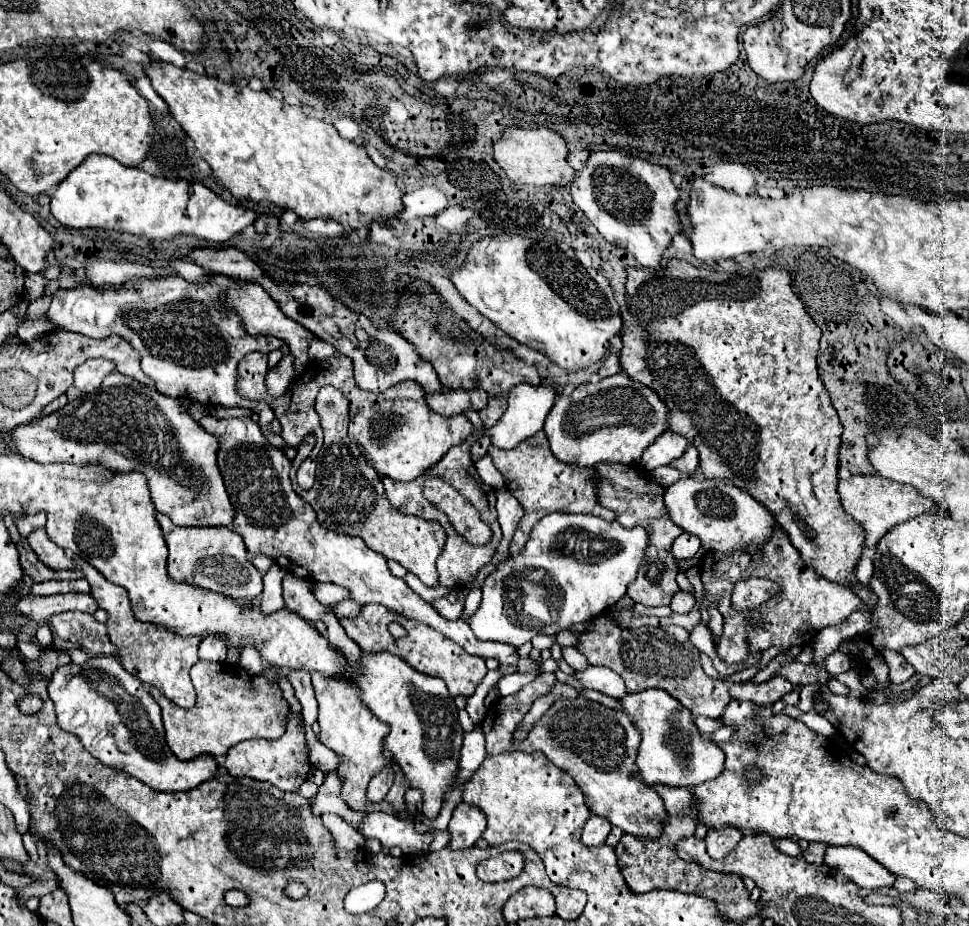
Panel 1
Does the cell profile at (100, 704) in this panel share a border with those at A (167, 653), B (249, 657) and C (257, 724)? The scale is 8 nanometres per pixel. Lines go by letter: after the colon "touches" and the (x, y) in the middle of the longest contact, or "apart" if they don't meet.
A: touches (129, 672)
B: apart
C: touches (186, 760)

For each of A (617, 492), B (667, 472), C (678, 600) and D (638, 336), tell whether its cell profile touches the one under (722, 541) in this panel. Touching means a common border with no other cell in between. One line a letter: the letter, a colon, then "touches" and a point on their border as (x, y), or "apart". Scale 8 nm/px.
A: touches (669, 513)
B: touches (673, 483)
C: apart
D: touches (745, 492)

